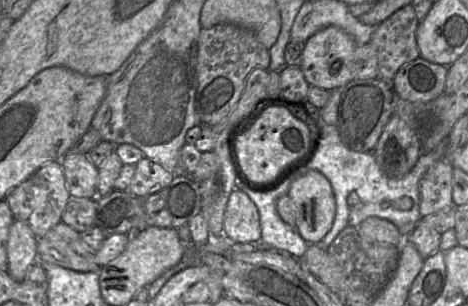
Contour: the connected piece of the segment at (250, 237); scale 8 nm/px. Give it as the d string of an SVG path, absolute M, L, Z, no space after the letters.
M234 189L223 217L224 236L231 243L260 243L261 226L256 206L248 195Z

